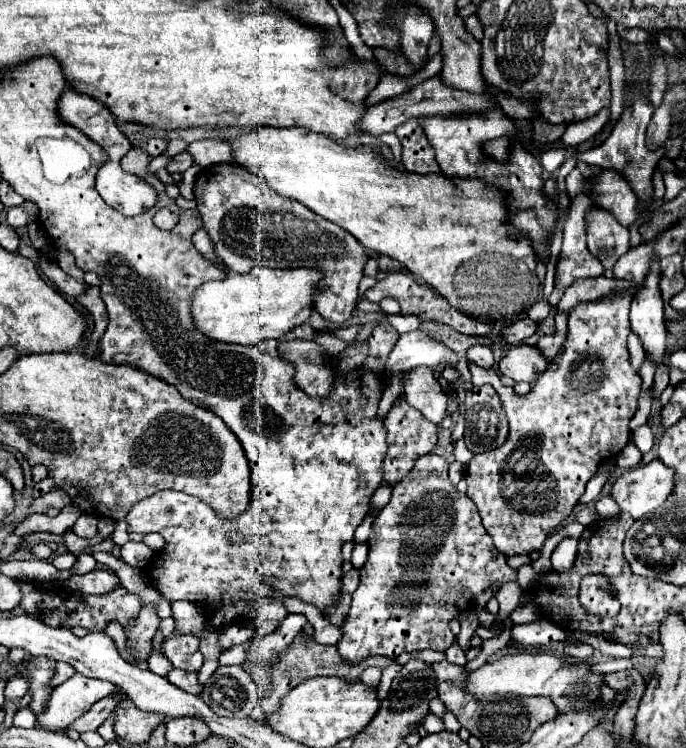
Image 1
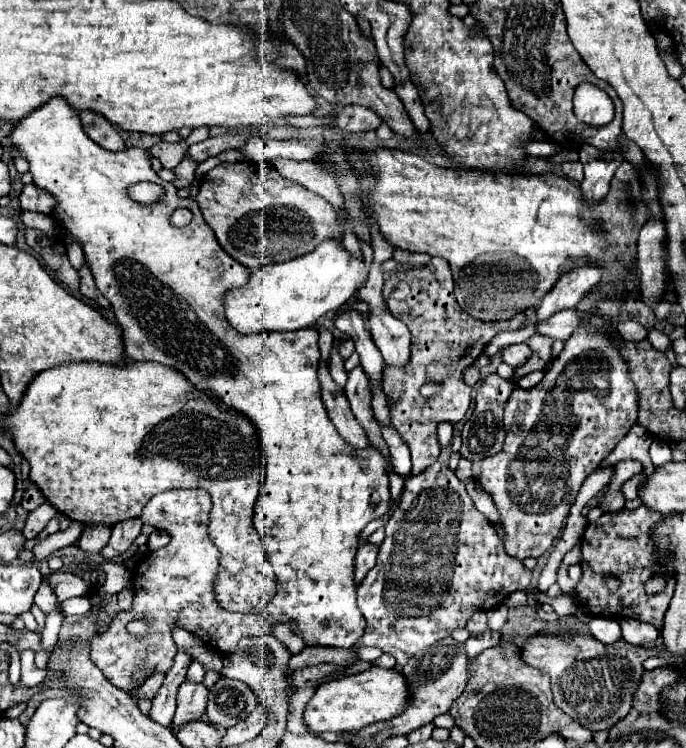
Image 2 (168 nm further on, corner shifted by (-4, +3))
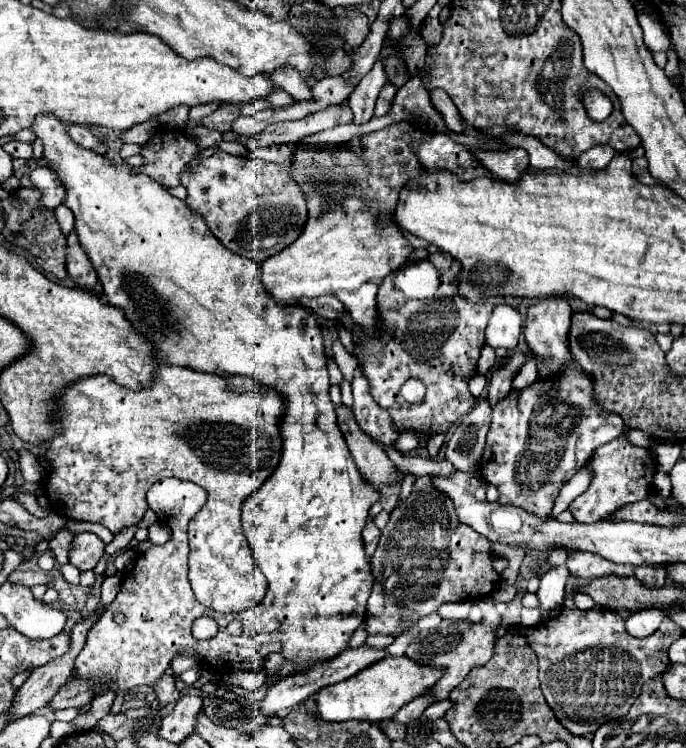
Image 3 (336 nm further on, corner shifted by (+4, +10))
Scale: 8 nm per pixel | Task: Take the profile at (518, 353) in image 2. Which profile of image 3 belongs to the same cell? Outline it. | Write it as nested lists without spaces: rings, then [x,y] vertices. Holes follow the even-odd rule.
[[[500,304],[494,308],[492,318],[486,328],[486,344],[490,348],[506,348],[514,350],[520,342],[520,332],[522,332],[522,318],[520,312]]]

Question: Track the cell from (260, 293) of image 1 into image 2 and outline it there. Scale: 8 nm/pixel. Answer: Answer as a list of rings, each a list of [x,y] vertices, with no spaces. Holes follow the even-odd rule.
[[[328,239],[312,253],[286,263],[264,265],[242,289],[226,295],[226,319],[240,333],[296,331],[316,323],[318,317],[338,311],[368,281],[364,259],[352,257],[344,245]]]

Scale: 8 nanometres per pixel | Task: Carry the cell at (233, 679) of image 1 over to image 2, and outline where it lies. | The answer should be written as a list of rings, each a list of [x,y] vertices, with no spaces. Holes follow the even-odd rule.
[[[224,677],[210,689],[206,719],[216,729],[226,731],[228,727],[244,721],[256,709],[256,705],[256,695],[246,683]]]

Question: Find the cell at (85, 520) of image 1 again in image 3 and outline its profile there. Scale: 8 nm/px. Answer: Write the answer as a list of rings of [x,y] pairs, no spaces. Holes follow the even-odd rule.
[[[90,532],[76,534],[70,550],[70,564],[74,564],[78,570],[94,570],[98,560],[104,554],[104,542]]]

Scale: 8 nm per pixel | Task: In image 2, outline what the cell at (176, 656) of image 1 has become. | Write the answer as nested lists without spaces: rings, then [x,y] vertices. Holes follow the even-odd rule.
[[[194,661],[194,663],[188,667],[188,677],[186,677],[186,681],[192,681],[192,683],[202,683],[204,675],[206,675],[204,667],[202,667],[200,663],[196,663],[196,661]]]

